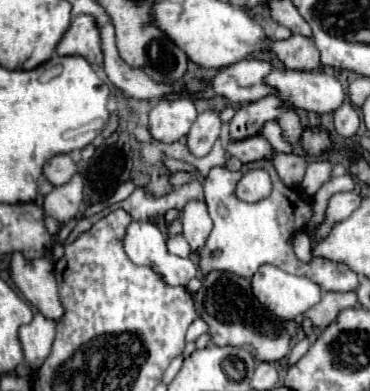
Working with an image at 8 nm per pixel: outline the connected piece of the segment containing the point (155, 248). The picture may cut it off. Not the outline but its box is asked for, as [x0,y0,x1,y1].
[124,221,198,285]

